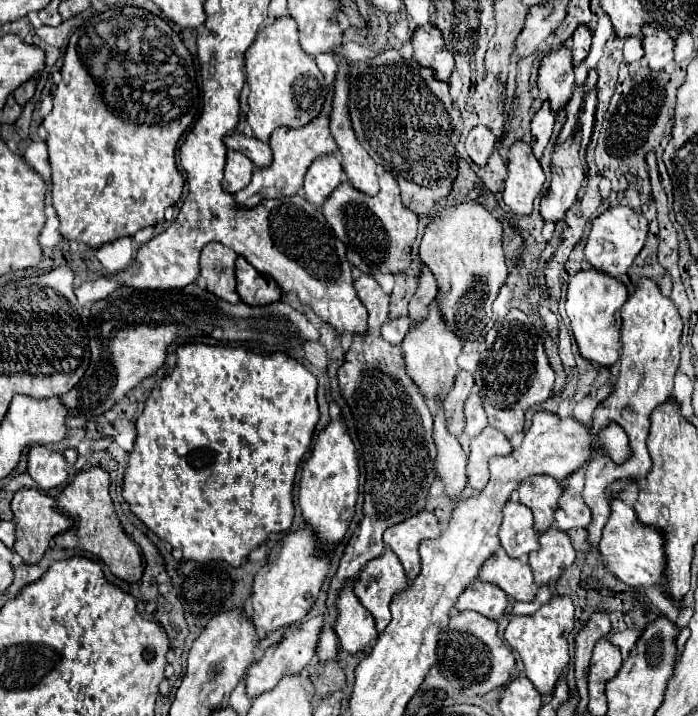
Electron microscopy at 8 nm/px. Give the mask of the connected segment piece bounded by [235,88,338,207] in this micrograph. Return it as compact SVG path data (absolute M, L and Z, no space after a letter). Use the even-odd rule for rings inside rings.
M331 88L326 95L325 105L323 105L323 111L319 113L319 117L315 117L311 123L307 123L307 127L301 127L301 129L287 129L287 127L279 127L279 131L273 131L273 163L269 169L263 169L263 171L255 171L253 173L253 179L251 183L235 193L235 199L237 203L245 205L245 207L253 207L259 203L259 199L279 199L279 197L291 197L295 193L299 193L299 189L303 187L303 177L309 169L309 165L317 159L317 157L323 157L323 155L333 155L338 151L333 137L331 137L331 131L329 131L329 122L331 117L331 99L333 99L334 89Z

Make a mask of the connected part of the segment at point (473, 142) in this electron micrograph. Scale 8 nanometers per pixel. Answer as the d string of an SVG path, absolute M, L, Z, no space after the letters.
M477 125L471 129L471 133L467 135L465 139L465 149L471 157L471 161L479 167L487 165L487 157L495 151L495 135L483 127L483 125Z

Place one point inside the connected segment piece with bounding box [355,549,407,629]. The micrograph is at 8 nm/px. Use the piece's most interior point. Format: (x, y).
(381, 578)

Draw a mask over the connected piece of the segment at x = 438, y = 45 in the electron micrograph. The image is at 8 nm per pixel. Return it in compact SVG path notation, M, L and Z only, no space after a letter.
M425 23L415 29L411 37L413 57L423 65L435 69L439 79L449 79L453 69L453 55L447 51L441 31L433 23Z

